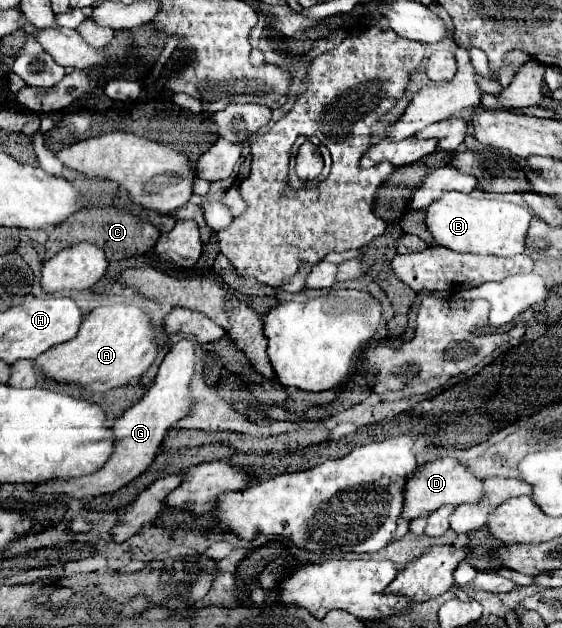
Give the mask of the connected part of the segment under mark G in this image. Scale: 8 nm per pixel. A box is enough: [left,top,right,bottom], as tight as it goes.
[40,338,196,500]

